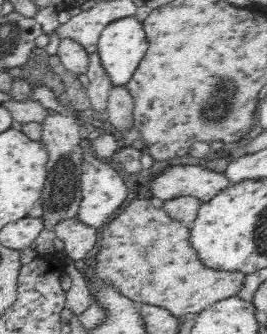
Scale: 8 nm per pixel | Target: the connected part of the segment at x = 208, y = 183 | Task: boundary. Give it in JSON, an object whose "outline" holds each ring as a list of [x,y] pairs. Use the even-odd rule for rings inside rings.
{"outline":[[[197,165],[168,167],[150,183],[156,202],[191,196],[199,199],[201,204],[231,185],[234,183],[225,174]]]}

